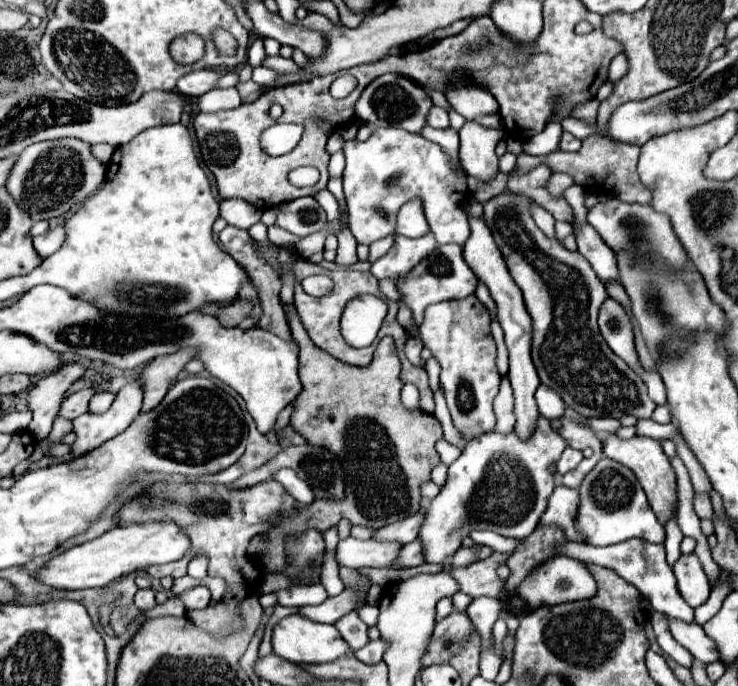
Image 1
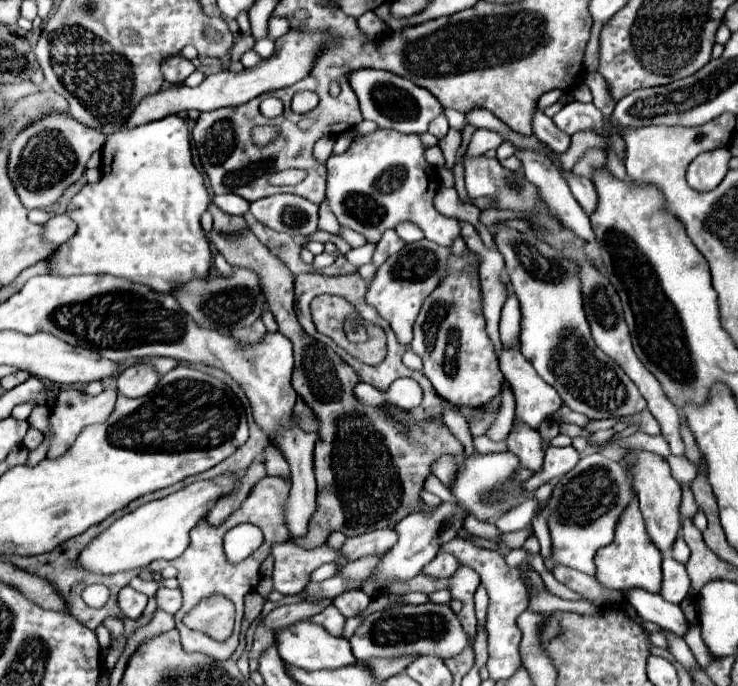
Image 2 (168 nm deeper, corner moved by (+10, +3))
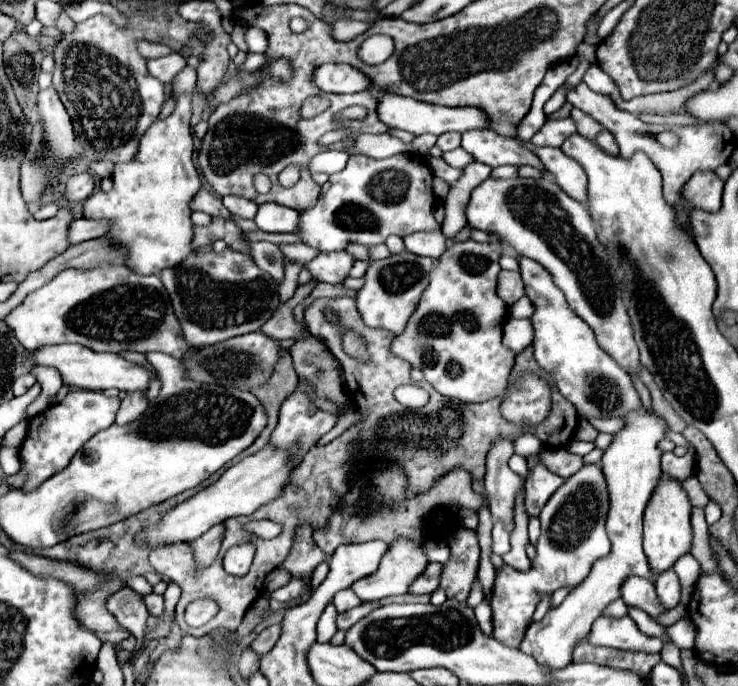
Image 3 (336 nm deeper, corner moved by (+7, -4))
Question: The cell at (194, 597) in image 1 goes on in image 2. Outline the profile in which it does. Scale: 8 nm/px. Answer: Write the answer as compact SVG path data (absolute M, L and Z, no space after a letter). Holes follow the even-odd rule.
M162 587L162 589L156 591L154 599L156 599L156 607L162 609L162 611L168 611L168 613L176 613L180 609L180 605L182 605L180 589L166 589L166 587Z

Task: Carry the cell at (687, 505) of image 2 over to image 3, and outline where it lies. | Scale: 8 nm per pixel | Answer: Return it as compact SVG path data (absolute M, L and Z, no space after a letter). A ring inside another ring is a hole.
M689 476L687 480L683 480L681 486L687 492L687 496L691 500L691 506L697 506L697 508L705 508L707 506L709 496L703 492L703 488L701 488L701 484L699 484L699 480L695 476Z

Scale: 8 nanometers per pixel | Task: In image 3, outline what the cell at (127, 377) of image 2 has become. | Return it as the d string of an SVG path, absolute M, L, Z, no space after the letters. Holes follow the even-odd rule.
M127 392L117 412L117 424L129 424L147 410L147 392Z

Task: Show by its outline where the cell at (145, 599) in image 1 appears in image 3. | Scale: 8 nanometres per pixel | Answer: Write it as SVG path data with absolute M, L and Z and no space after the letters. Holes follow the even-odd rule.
M125 586L119 592L115 592L105 606L117 618L117 622L136 638L134 652L140 651L145 635L145 624L149 617L148 610L143 604L143 596Z

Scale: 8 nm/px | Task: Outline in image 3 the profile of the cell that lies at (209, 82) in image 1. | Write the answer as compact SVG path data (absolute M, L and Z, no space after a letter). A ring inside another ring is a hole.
M169 54L163 58L155 58L155 60L147 60L147 68L149 72L161 80L163 84L171 84L173 78L181 72L181 68L185 68L187 62L181 54Z

